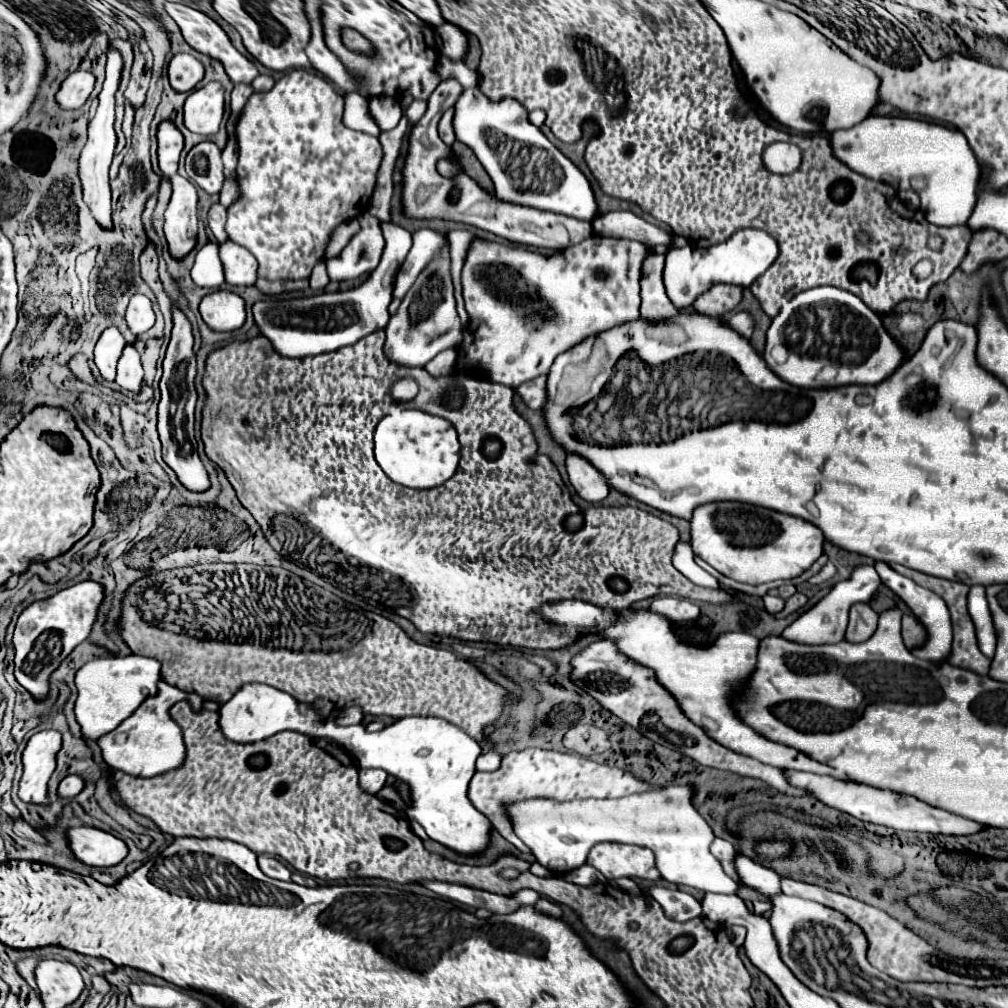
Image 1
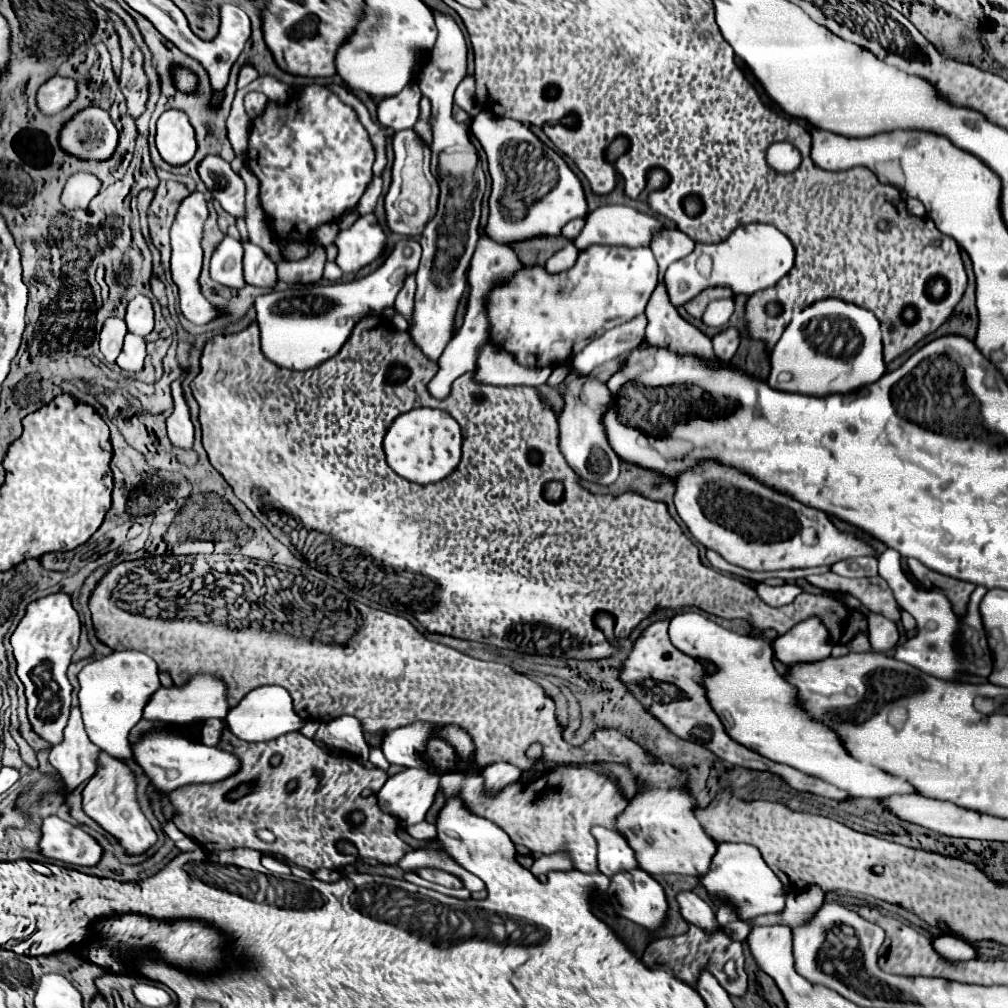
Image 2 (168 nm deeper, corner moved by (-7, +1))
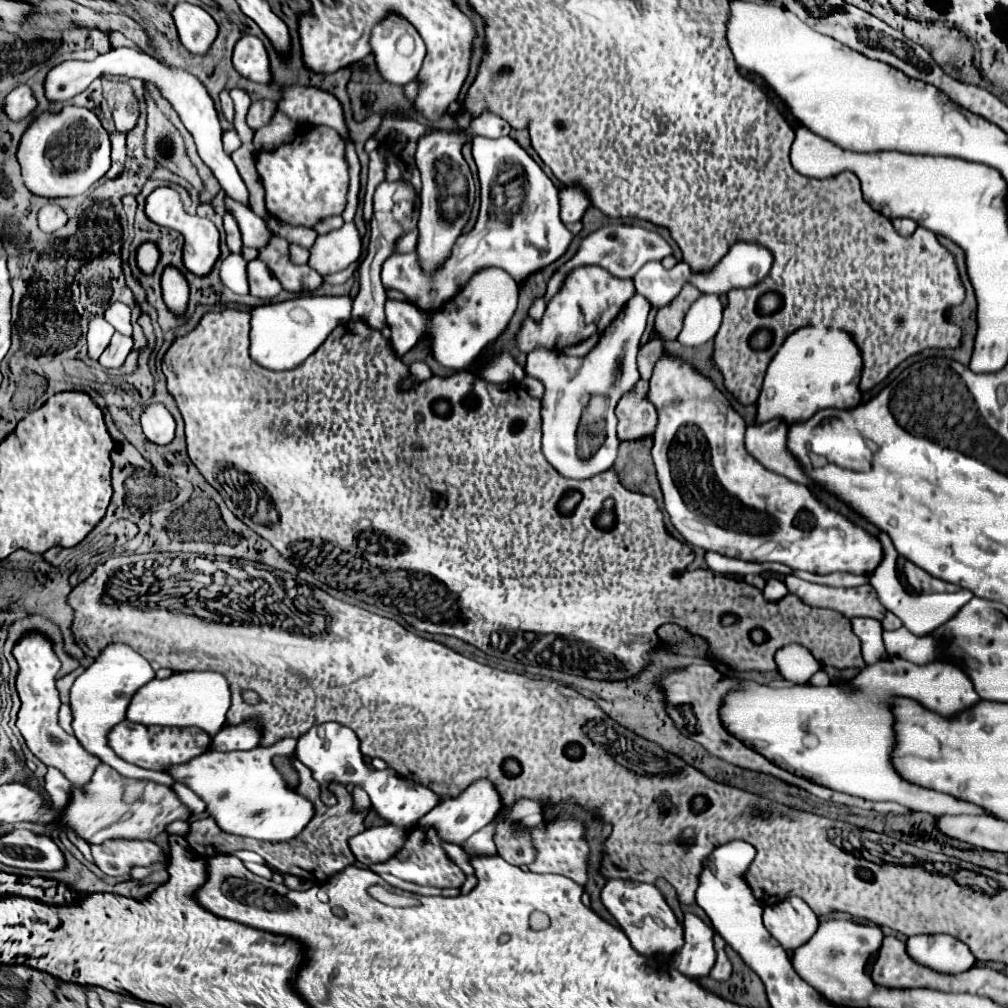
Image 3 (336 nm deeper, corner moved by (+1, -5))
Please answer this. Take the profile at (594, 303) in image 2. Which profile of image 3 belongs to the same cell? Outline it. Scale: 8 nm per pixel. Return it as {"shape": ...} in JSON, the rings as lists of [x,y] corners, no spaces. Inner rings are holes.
{"shape":[[[579,267],[567,277],[561,291],[553,297],[541,323],[535,323],[531,317],[525,319],[517,335],[517,347],[523,353],[529,353],[537,345],[561,351],[567,343],[579,343],[595,333],[601,335],[605,327],[619,315],[619,311],[633,293],[635,293],[633,281],[617,279],[601,267]]]}

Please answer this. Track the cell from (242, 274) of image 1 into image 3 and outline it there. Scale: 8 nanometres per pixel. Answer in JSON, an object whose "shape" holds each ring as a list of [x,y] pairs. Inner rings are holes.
{"shape":[[[255,259],[247,265],[249,271],[249,287],[251,287],[251,295],[259,297],[259,299],[273,299],[277,297],[283,287],[277,281],[277,277],[269,271],[269,267],[265,267],[263,261]]]}

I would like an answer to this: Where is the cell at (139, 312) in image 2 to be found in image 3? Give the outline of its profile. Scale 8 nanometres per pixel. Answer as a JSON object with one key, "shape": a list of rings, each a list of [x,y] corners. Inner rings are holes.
{"shape":[[[113,303],[105,309],[103,317],[115,327],[115,331],[131,337],[131,309],[125,303]]]}

